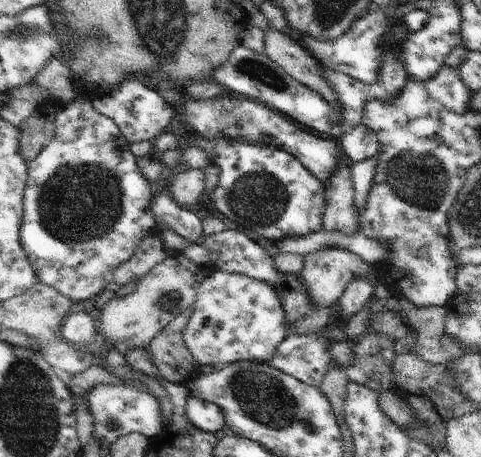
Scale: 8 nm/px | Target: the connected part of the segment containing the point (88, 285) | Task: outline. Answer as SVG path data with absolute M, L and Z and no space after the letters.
M77 97L63 107L55 119L53 141L28 162L29 177L24 193L21 243L31 267L42 284L59 290L79 306L85 299L102 293L113 273L135 255L139 243L156 231L152 210L153 189L137 165L119 125L101 115L92 101Z

